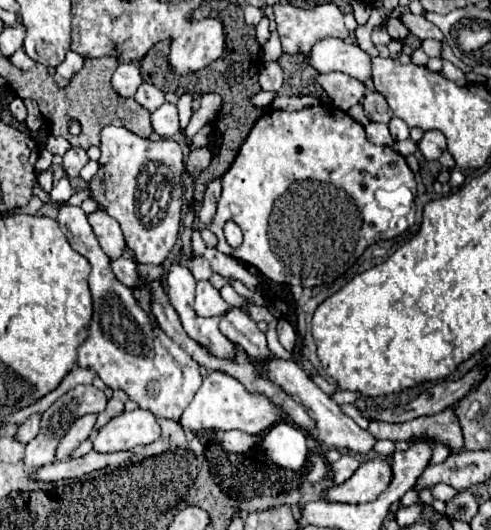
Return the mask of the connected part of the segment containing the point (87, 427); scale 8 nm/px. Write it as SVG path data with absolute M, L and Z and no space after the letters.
M85 415L81 419L77 419L69 433L61 439L59 447L57 447L57 459L67 459L83 441L87 441L91 435L93 435L93 427L95 427L95 421L97 421L97 415Z

